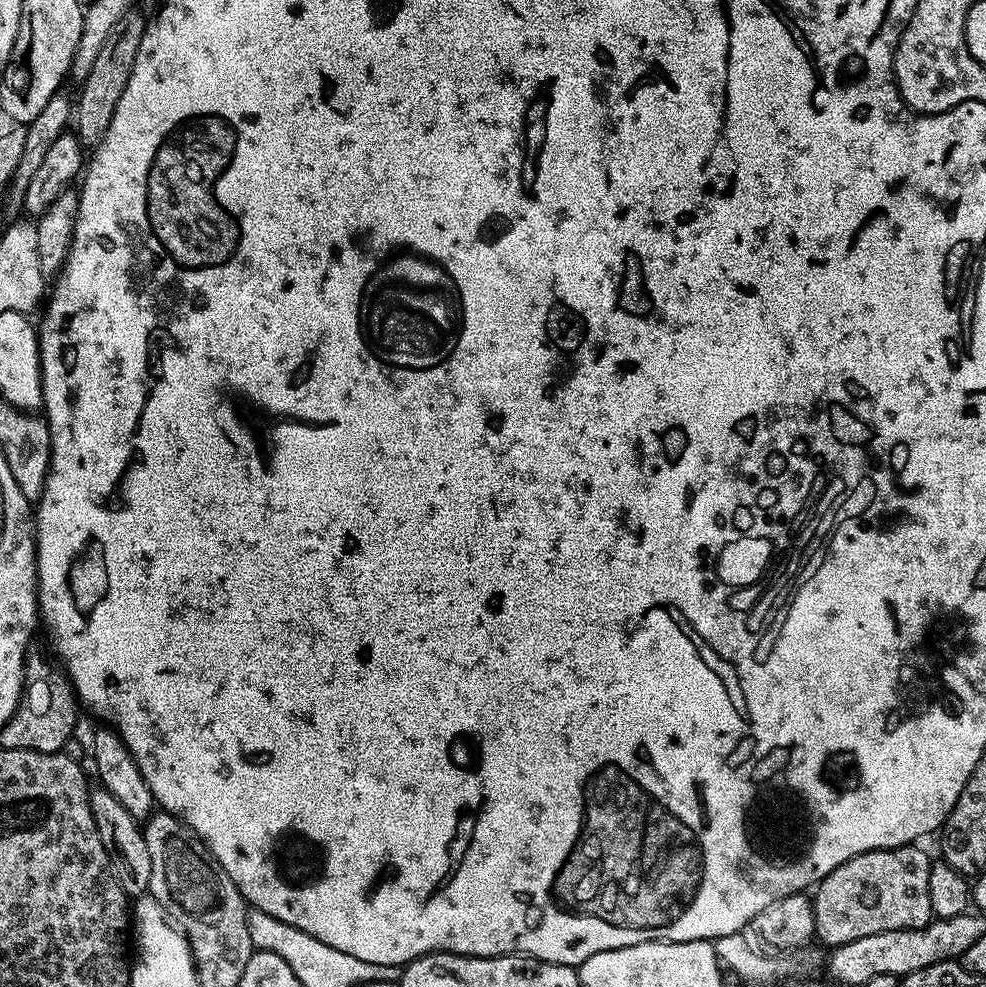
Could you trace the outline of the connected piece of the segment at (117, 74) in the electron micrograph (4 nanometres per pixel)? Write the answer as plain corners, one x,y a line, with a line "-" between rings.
136,15
122,17
114,30
110,30
110,38
106,38
94,62
94,70
90,70
90,74
83,77
80,100
78,96
74,104
74,132
80,137
81,145
95,146
100,143
110,126
110,118
114,118
114,106
118,106
118,98
122,98
126,82
130,82
130,70
134,70
134,58
138,58
138,46
142,42
146,27
145,17

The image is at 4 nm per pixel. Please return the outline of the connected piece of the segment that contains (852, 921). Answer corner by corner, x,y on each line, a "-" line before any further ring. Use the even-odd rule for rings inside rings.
903,844
897,848
883,848
882,850
870,850
858,854
854,858
850,858
846,862
842,862
842,866
838,866
830,874
826,874
826,878
815,885
814,893
811,897
812,909
814,910
814,933
815,939
821,940
827,946
835,946
837,944
845,944
846,942
854,942
854,938
867,938
869,934
882,934
886,930
906,930
907,928
924,928
932,923
934,917
932,915
932,907
930,906
930,870
932,869
933,861
928,860
926,853
916,844

